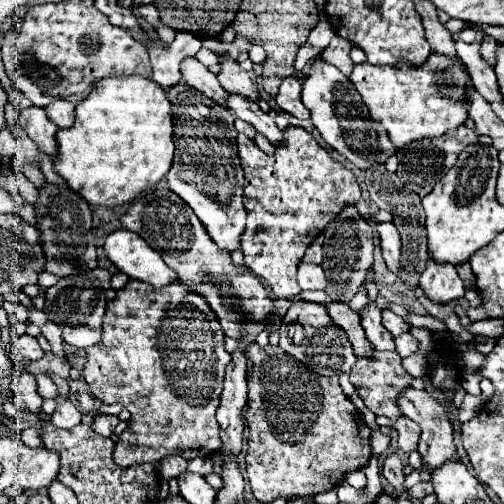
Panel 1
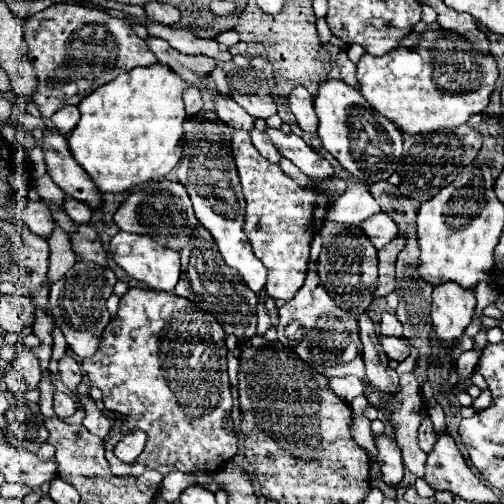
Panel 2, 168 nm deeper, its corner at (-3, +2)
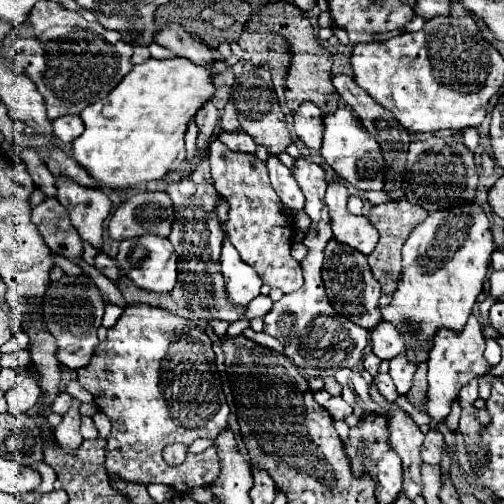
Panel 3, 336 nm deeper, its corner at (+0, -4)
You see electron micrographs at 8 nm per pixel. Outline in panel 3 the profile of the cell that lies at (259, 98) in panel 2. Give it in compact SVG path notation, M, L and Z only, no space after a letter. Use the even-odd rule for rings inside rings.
M274 112L264 114L260 118L250 118L250 116L242 114L240 124L242 124L244 132L248 136L252 136L252 140L256 144L260 144L268 150L270 156L278 158L282 152L286 152L286 148L292 142L292 134L290 134L286 120Z

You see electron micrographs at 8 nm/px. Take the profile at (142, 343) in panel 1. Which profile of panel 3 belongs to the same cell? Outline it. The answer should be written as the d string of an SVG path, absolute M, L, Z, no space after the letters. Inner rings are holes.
M144 304L124 308L116 326L108 330L106 340L98 344L90 364L78 370L78 382L94 396L94 404L112 422L112 432L106 446L108 474L120 474L124 480L140 484L166 484L176 492L188 492L196 486L210 486L218 478L220 466L214 446L200 454L188 452L186 460L176 468L168 466L162 458L162 450L168 444L180 442L190 446L196 438L214 440L228 424L230 408L226 404L220 374L214 364L212 340L194 322L178 318L168 310Z

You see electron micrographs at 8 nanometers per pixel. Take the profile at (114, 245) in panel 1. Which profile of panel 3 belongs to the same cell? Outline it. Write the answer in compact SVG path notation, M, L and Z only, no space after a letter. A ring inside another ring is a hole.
M144 234L130 240L124 240L120 244L120 252L116 258L118 268L140 288L146 288L150 292L172 292L172 288L178 282L178 268L176 268L178 256L174 252L174 246L168 238L160 238L156 234Z

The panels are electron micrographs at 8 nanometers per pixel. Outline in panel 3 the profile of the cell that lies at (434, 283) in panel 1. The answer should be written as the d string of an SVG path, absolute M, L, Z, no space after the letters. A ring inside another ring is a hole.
M474 314L468 318L466 330L462 330L462 334L446 334L446 330L442 330L442 334L434 338L434 348L430 350L430 358L428 358L428 394L426 394L428 400L426 414L430 416L432 428L436 428L440 422L446 420L446 416L450 414L450 406L456 400L462 386L490 372L490 364L484 358L484 348L486 344L484 344L482 328Z

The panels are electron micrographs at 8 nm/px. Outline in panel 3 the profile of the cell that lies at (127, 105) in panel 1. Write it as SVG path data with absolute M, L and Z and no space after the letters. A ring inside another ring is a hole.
M150 58L136 64L102 102L94 102L94 106L82 110L80 118L86 130L74 140L72 156L80 166L86 166L98 182L110 186L122 188L162 180L170 168L180 170L186 152L186 128L196 112L214 98L214 92L214 76L186 58Z

